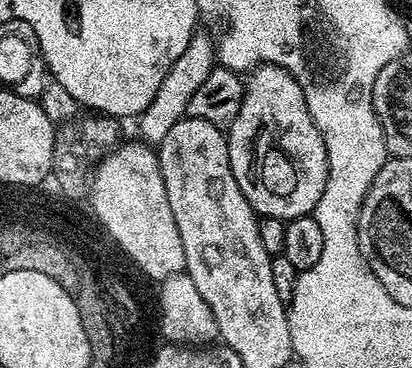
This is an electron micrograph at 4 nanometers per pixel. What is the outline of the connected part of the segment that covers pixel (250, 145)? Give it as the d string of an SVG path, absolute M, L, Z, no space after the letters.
M261 63L247 74L242 107L227 130L230 167L242 195L260 217L278 217L287 223L293 217L307 217L315 210L326 187L328 156L326 143L308 110L306 95L295 76L283 65Z

